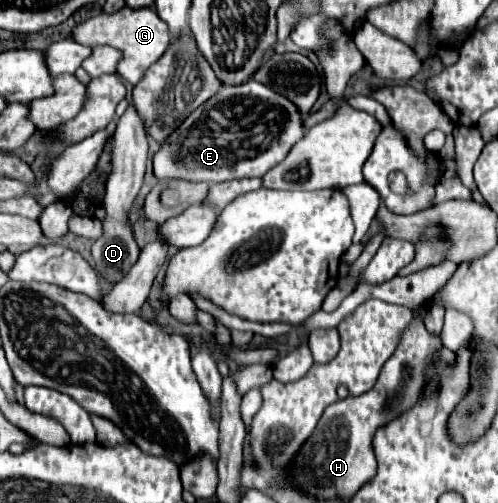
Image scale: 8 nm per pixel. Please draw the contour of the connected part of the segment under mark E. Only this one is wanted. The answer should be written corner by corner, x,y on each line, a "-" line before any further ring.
253,78
239,86
223,86
213,98
199,106
185,122
165,138
153,156
153,174
157,180
187,180
187,182
225,182
235,178
261,178
275,164
279,164
289,148
303,136
303,122
299,110
281,94
255,82

